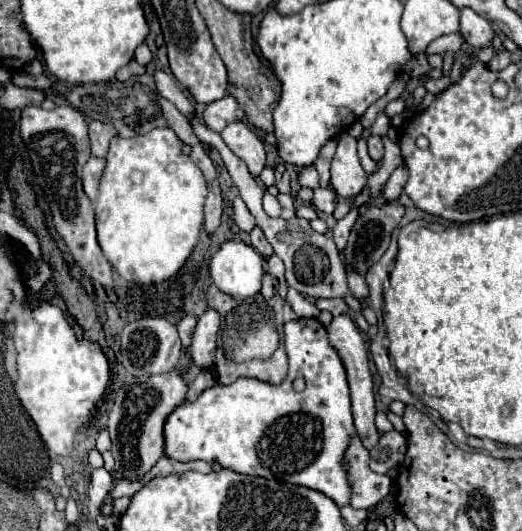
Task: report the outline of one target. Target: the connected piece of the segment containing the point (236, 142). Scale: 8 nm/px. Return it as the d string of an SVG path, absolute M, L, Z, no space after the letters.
M234 121L220 135L224 143L232 149L232 153L238 155L248 165L250 173L258 177L266 165L266 151L258 135L242 121Z

